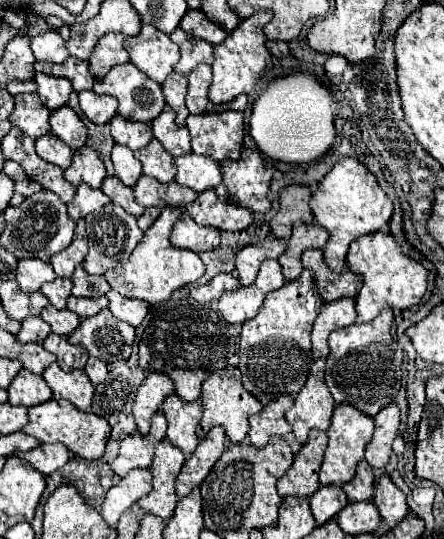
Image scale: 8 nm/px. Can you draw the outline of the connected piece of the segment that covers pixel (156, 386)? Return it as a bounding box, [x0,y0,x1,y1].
[133,372,173,434]

